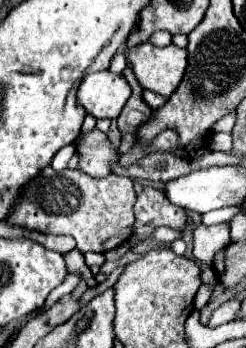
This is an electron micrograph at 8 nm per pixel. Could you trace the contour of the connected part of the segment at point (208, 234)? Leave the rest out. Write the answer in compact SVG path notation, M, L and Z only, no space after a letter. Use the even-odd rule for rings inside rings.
M226 223L216 227L196 225L192 233L194 233L194 257L202 263L210 263L214 253L228 247L230 243L230 231Z

